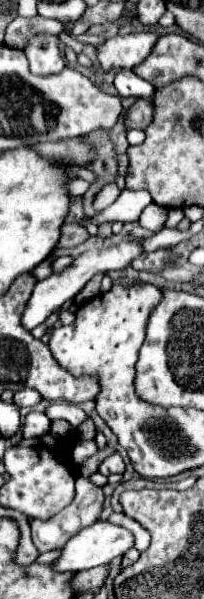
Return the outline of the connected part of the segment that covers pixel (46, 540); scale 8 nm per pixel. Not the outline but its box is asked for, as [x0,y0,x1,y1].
[31,477,103,553]

